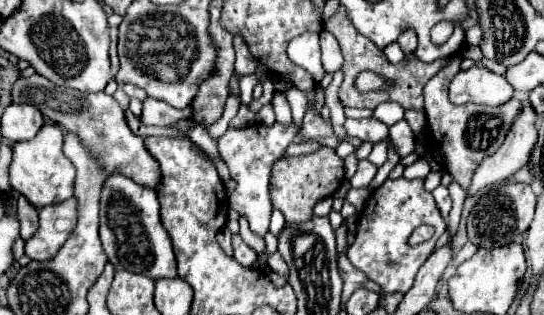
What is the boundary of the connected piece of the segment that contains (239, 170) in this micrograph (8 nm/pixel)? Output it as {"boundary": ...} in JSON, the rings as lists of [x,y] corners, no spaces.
{"boundary":[[[253,123],[241,129],[227,129],[227,133],[217,141],[219,155],[227,163],[231,171],[231,179],[237,181],[235,191],[229,195],[229,207],[235,209],[241,215],[247,215],[249,227],[255,235],[265,237],[269,233],[269,221],[271,221],[271,201],[269,201],[269,175],[271,165],[281,159],[287,145],[295,139],[295,125],[283,127],[279,123],[271,127],[263,127],[259,123]]]}

